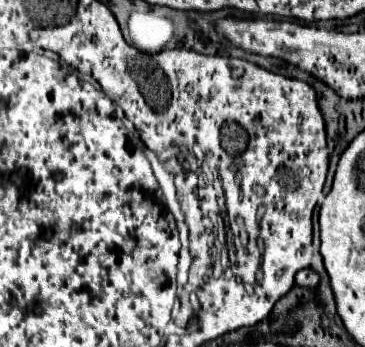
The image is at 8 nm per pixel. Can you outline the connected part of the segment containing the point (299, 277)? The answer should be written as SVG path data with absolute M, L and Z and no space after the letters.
M304 268L296 274L296 284L302 288L316 288L318 286L318 274L310 268Z

